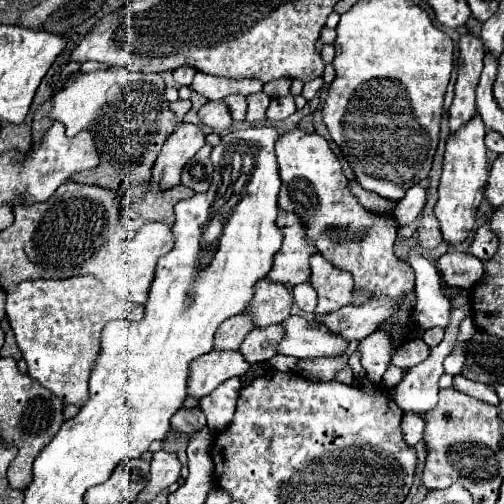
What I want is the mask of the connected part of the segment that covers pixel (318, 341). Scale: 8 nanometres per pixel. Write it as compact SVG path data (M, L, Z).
M288 317L280 323L284 339L280 339L278 353L292 355L296 359L316 359L316 357L334 357L344 351L346 341L324 327L316 327L314 321L302 317Z

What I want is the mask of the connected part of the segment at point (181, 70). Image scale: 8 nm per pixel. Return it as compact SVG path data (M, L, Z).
M178 67L174 71L174 81L178 85L192 85L194 75L196 75L196 69L192 69L192 67Z

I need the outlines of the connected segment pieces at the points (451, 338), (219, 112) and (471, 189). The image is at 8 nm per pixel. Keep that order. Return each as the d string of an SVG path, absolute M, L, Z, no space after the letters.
M470 305L452 309L452 311L450 311L450 325L446 327L446 335L444 335L444 339L440 341L440 345L436 345L436 347L430 351L430 355L428 355L426 361L410 367L408 373L404 375L404 379L396 385L396 389L394 389L394 399L396 399L396 405L398 405L402 411L410 411L410 413L424 415L426 411L430 411L432 407L436 407L436 403L438 403L438 379L440 379L440 375L444 373L442 363L444 363L446 355L452 351L454 341L456 341L456 331L458 331L462 319L465 319L468 313L470 313Z
M208 101L206 105L200 107L198 117L200 117L202 125L212 127L218 133L230 129L230 125L232 125L230 111L228 111L228 107L222 101Z
M476 113L464 127L460 127L456 133L450 133L446 141L442 177L440 177L440 187L438 187L438 203L436 203L434 213L440 221L442 237L450 245L462 243L468 237L468 231L472 231L474 221L476 221L476 209L482 201L482 191L488 179L484 135L486 135L486 129L482 125L480 113Z

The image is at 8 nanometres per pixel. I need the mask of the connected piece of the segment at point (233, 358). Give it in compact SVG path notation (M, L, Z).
M210 351L192 363L188 375L188 397L202 399L212 393L222 381L230 377L242 377L250 365L244 361L240 351Z

